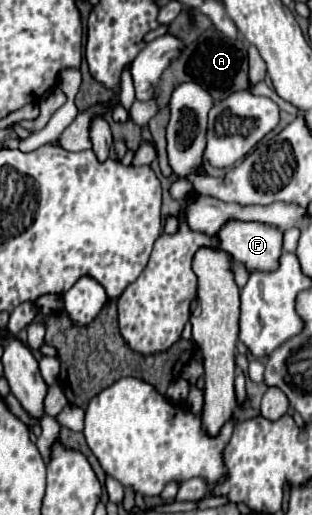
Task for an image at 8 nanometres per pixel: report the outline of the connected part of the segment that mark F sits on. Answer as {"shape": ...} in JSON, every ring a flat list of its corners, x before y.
{"shape":[[227,220,219,230,219,242,225,252,233,256,233,260,247,266,251,272,253,268,277,268,277,256,281,256,283,236,275,226,261,224,261,222,241,222,241,220]]}

